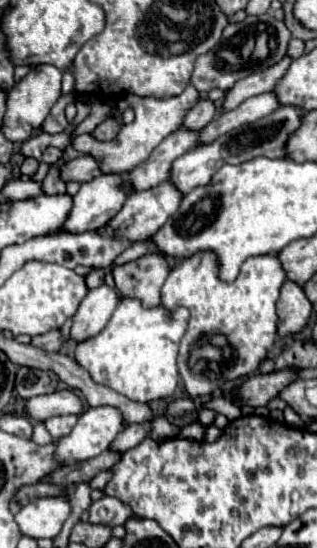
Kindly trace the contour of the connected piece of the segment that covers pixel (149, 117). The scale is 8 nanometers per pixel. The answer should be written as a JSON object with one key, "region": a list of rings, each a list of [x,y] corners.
{"region":[[[189,85],[179,97],[171,99],[153,99],[153,97],[137,97],[137,95],[127,95],[125,99],[119,101],[117,107],[131,107],[135,111],[135,123],[123,125],[121,131],[117,133],[115,139],[111,141],[97,141],[93,135],[75,135],[71,137],[71,145],[79,153],[93,153],[93,157],[101,157],[101,173],[129,173],[137,165],[141,165],[151,151],[171,133],[175,133],[187,111],[197,103],[199,93]]]}

